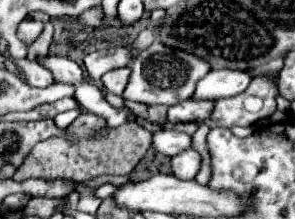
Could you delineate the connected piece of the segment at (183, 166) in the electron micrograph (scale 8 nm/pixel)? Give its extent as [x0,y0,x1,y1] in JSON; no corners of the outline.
[170,148,200,180]

